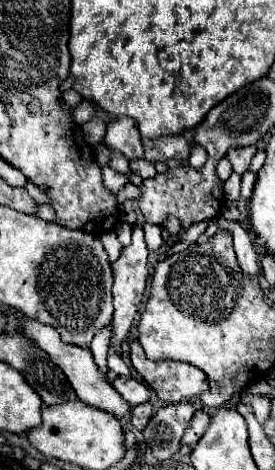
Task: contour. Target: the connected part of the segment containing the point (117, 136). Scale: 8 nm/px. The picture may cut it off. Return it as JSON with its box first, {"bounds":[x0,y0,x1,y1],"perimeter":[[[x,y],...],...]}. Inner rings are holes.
{"bounds":[105,117,143,161],"perimeter":[[[119,117],[107,123],[105,145],[123,153],[123,157],[127,157],[129,161],[143,157],[141,135],[137,131],[137,125],[129,117]]]}

